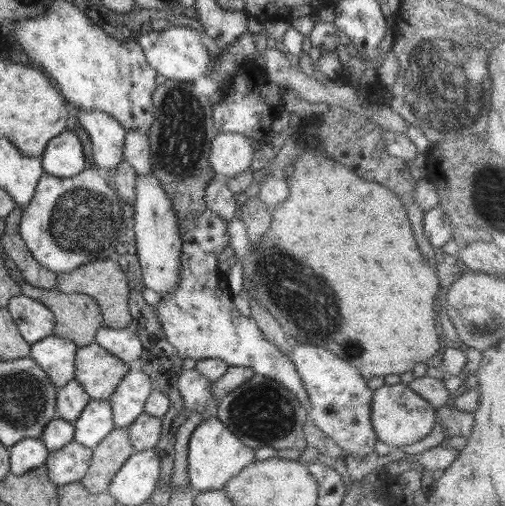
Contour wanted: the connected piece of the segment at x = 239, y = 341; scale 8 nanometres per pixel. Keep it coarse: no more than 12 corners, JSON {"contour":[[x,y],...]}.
{"contour":[[176,214],[180,279],[157,318],[182,358],[280,382],[305,408],[291,358],[233,304],[218,257],[227,223]]}

